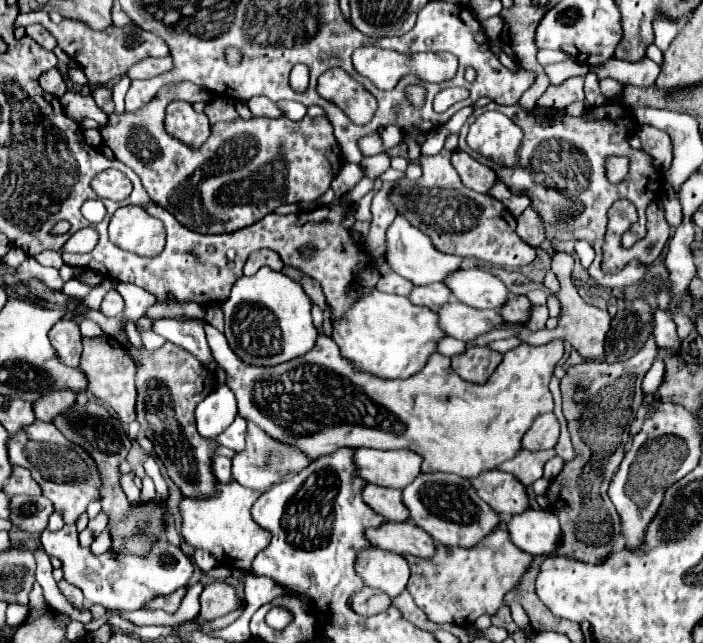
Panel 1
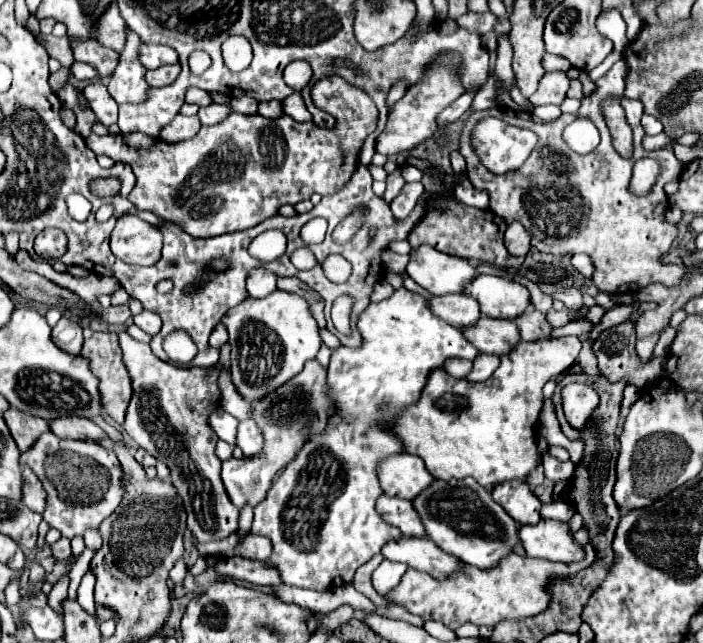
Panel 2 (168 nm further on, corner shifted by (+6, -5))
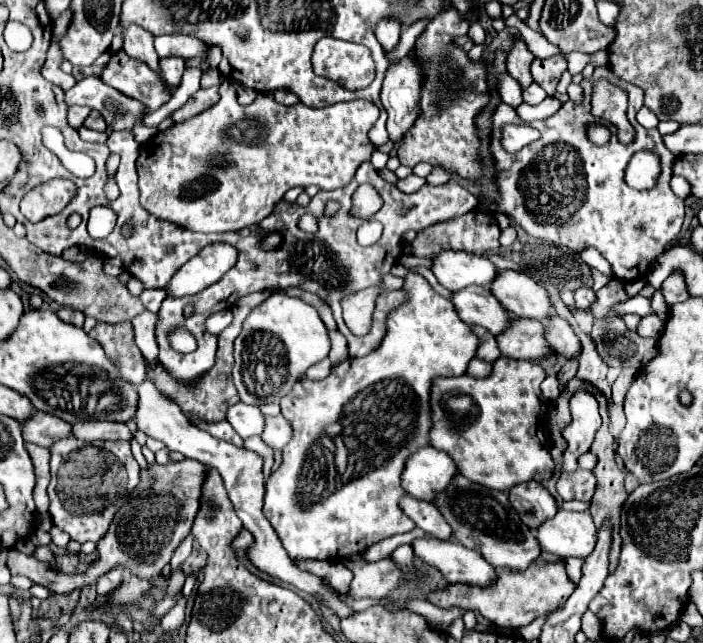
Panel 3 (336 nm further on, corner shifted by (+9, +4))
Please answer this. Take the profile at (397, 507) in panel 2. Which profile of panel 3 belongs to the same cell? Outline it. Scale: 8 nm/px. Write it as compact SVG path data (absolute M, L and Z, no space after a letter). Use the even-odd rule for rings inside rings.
M405 497L401 501L401 509L425 533L429 533L437 539L443 539L443 541L453 539L451 525L447 525L447 521L443 521L443 515L439 513L439 509L435 509L433 503L425 503L425 501L419 501L419 499L413 499L413 497Z

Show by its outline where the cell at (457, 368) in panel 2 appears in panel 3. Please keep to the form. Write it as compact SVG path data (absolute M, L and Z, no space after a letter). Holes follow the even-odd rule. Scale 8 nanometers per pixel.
M475 357L475 359L469 363L467 375L471 375L471 377L489 377L489 375L491 375L491 369L493 369L493 363Z

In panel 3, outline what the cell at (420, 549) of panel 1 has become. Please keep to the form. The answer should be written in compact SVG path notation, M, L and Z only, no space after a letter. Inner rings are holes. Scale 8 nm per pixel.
M435 537L415 539L413 551L421 561L437 567L449 583L489 587L497 581L495 567L481 553L459 545L459 541L439 541Z

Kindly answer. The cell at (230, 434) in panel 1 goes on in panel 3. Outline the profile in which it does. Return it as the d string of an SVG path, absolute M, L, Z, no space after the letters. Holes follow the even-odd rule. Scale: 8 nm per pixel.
M267 417L265 423L265 431L261 433L261 439L271 445L273 449L283 449L287 445L287 441L291 441L291 423L283 417Z

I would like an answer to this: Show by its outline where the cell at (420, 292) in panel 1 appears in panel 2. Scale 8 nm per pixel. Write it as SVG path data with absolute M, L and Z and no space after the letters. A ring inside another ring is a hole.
M444 294L444 296L432 296L428 300L430 310L442 318L444 322L460 328L470 326L480 318L478 302L464 294Z

